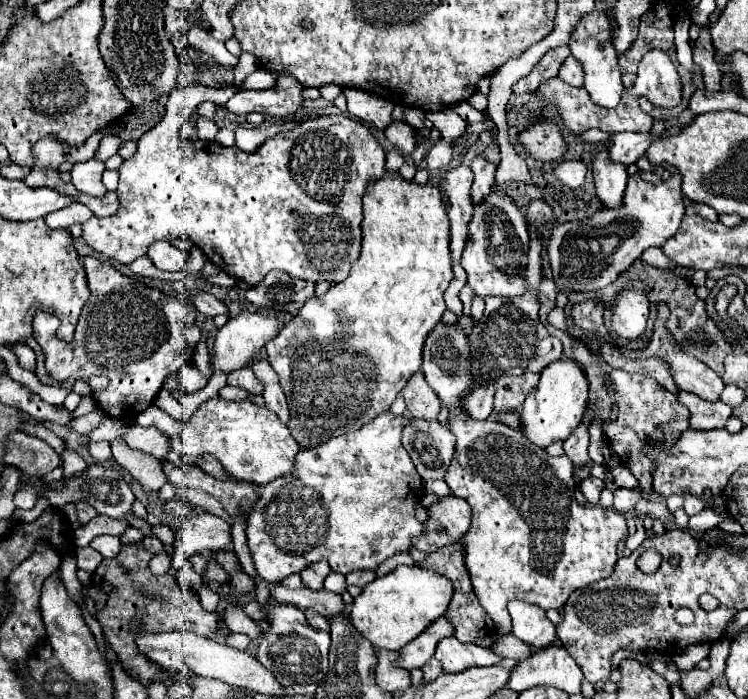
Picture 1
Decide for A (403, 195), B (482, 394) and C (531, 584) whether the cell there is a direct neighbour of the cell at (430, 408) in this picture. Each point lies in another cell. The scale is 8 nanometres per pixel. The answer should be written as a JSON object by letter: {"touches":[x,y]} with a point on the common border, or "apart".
{"A":{"touches":[408,380]},"B":"apart","C":{"touches":[431,388]}}

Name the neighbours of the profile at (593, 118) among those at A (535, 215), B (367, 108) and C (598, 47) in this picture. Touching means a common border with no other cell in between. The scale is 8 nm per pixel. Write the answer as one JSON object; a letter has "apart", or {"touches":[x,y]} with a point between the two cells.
{"A":"apart","B":"apart","C":{"touches":[600,105]}}

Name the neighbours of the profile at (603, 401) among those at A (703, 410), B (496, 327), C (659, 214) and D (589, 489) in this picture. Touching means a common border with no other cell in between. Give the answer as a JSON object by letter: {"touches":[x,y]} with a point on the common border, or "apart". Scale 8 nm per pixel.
{"A":{"touches":[686,408]},"B":{"touches":[538,302]},"C":{"touches":[554,285]},"D":"apart"}

